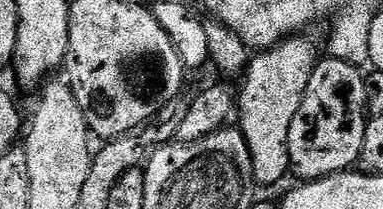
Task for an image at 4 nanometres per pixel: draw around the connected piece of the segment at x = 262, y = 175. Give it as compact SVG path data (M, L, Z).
M306 35L287 37L271 49L263 49L257 55L251 56L250 65L241 78L242 93L236 97L236 125L241 129L248 143L248 151L252 155L252 171L254 180L259 186L274 185L282 181L291 172L290 156L288 155L288 131L292 131L292 119L296 119L296 111L300 111L300 103L304 103L308 91L308 79L312 79L314 66L318 64L320 54Z

